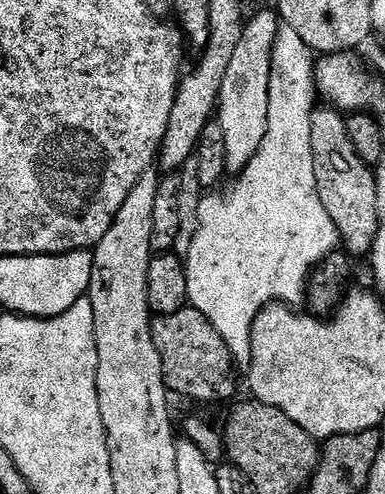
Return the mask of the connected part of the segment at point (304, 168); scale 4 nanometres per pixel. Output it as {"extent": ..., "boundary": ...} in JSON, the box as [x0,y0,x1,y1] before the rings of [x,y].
{"extent":[184,23,340,366],"boundary":[[[279,23],[276,46],[272,46],[272,78],[268,82],[268,134],[264,134],[260,150],[256,150],[245,170],[237,173],[235,180],[238,181],[227,192],[214,190],[203,195],[198,207],[198,229],[192,246],[184,252],[189,303],[216,326],[238,366],[249,365],[252,326],[258,315],[275,302],[301,305],[311,272],[340,244],[336,226],[332,218],[328,218],[324,202],[320,202],[314,155],[310,149],[312,113],[316,111],[314,100],[319,99],[314,86],[315,63],[316,54],[308,42],[304,42],[292,26]]]}

